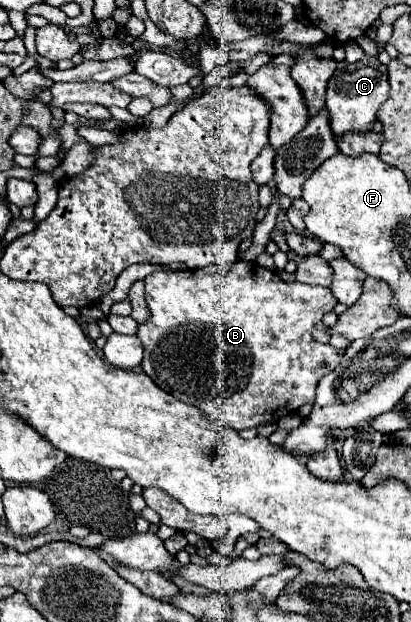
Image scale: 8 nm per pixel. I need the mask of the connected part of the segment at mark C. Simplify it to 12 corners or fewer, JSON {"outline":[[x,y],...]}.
{"outline":[[353,63],[327,85],[335,135],[373,127],[387,65]]}

